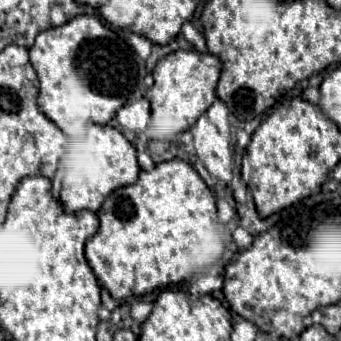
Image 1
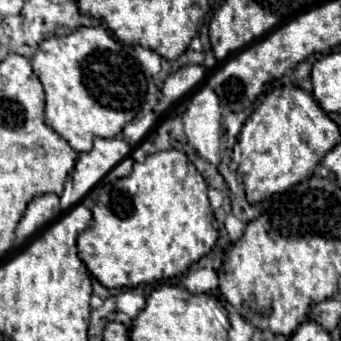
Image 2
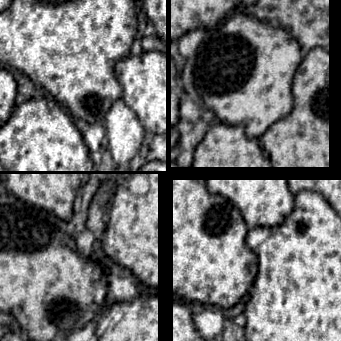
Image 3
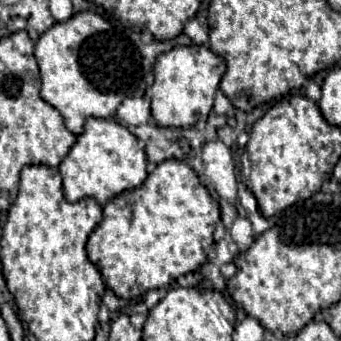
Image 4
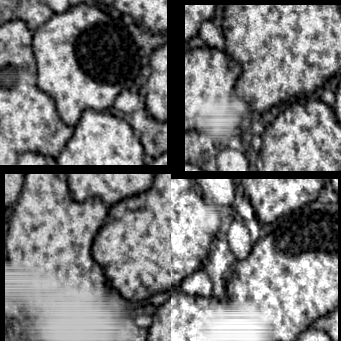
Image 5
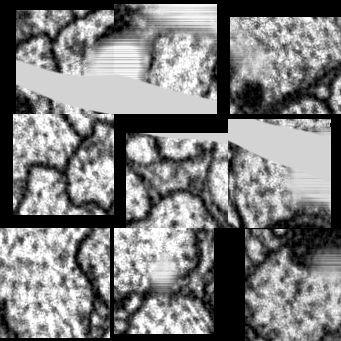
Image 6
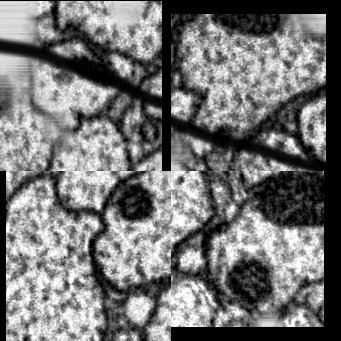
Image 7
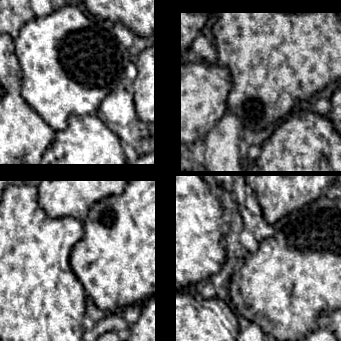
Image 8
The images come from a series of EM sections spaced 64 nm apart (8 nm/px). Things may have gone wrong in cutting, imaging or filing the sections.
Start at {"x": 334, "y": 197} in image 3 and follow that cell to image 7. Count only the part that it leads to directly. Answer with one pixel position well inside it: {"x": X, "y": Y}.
{"x": 5, "y": 138}

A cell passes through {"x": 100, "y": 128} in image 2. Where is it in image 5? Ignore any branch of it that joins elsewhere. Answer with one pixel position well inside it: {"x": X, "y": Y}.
{"x": 84, "y": 60}

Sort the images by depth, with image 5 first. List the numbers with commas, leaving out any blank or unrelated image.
5, 4, 6, 8, 1, 2, 3, 7

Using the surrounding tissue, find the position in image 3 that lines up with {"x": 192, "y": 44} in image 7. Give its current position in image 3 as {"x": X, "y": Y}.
{"x": 122, "y": 14}

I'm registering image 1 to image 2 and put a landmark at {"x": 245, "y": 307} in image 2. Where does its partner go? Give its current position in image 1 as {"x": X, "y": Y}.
{"x": 247, "y": 310}

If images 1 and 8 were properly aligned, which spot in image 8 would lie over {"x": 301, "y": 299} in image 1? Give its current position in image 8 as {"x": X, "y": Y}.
{"x": 306, "y": 304}

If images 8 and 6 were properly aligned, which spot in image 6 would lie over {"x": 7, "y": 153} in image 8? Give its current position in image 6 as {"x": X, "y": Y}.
{"x": 33, "y": 155}

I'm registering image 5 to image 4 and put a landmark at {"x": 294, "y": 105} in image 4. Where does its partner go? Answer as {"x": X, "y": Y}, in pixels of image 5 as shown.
{"x": 308, "y": 109}

